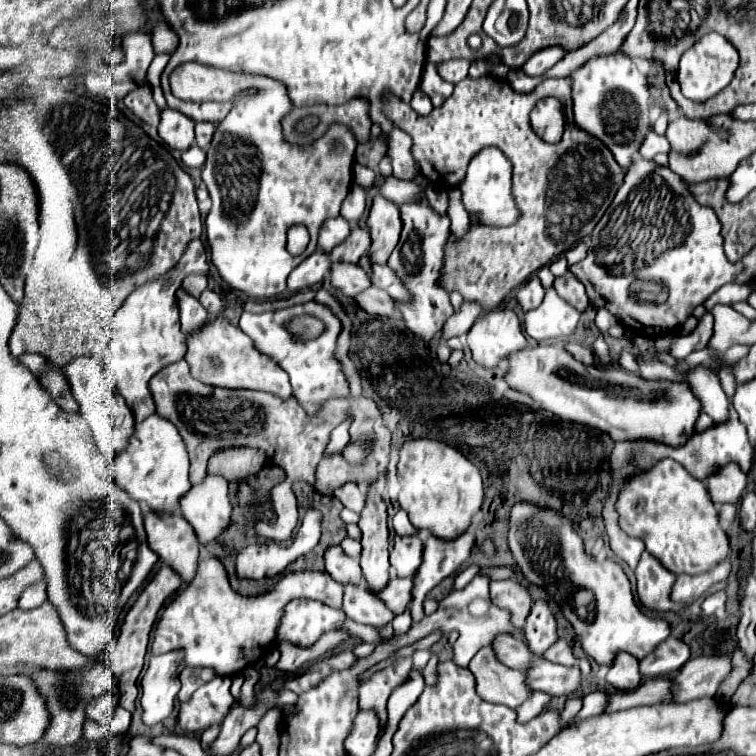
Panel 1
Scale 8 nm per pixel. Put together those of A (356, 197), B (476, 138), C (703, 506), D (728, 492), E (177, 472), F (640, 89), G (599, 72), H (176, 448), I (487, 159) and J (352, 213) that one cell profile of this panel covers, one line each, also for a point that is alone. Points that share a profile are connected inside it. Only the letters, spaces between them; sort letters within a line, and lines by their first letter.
A J
B
C
D
E H
F G
I

